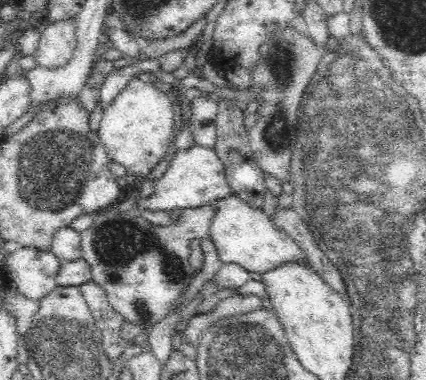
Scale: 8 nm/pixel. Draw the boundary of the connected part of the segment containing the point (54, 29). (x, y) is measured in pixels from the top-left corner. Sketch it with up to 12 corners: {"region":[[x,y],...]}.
{"region":[[73,19],[43,23],[34,54],[49,71],[74,53]]}

